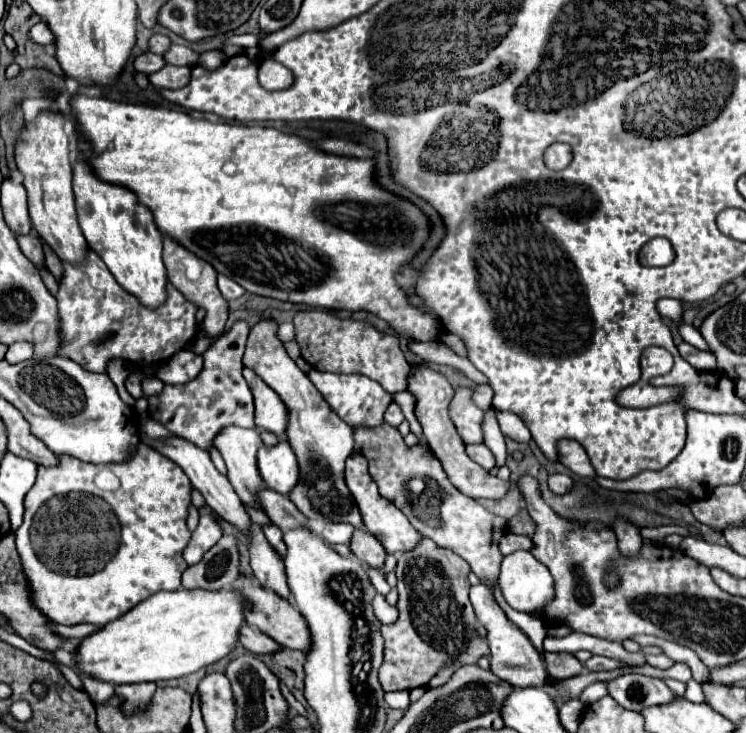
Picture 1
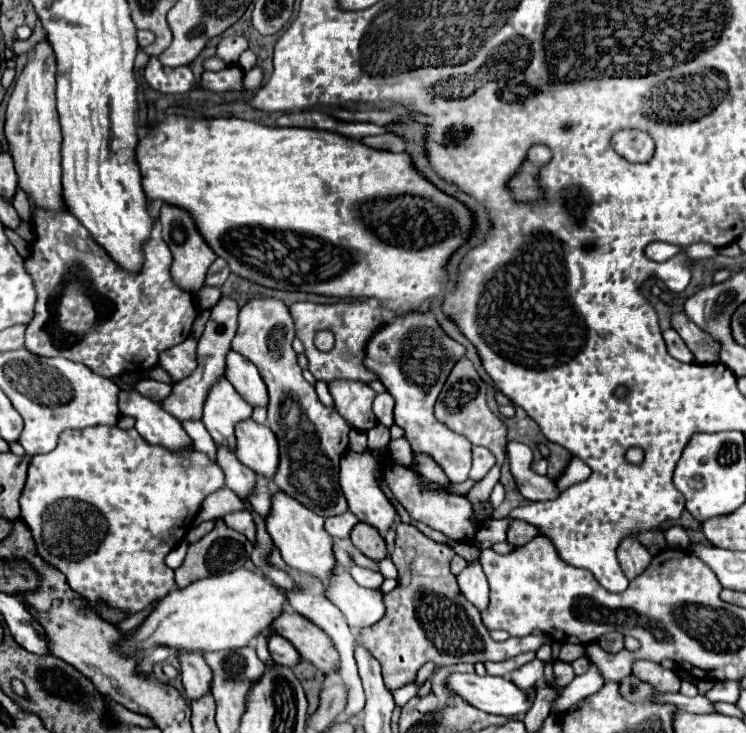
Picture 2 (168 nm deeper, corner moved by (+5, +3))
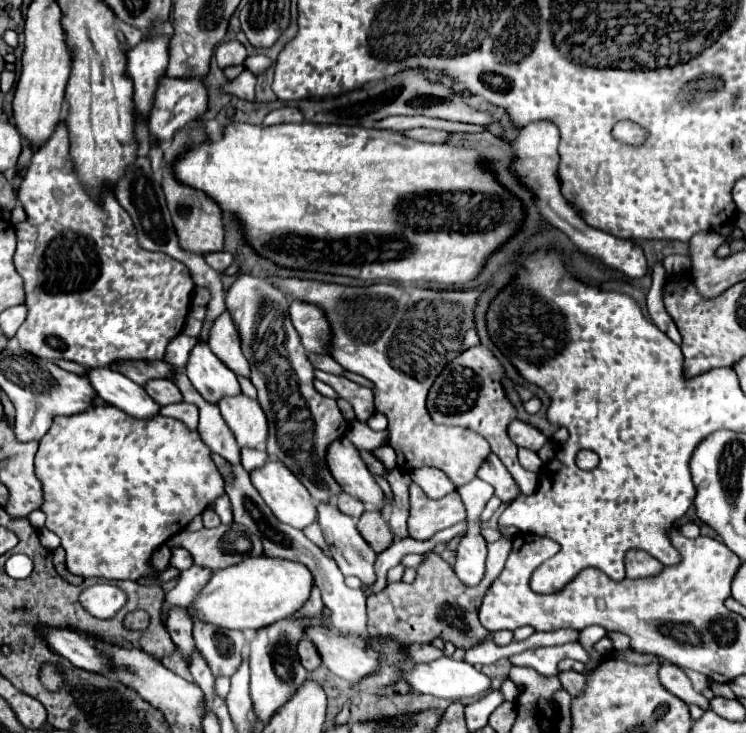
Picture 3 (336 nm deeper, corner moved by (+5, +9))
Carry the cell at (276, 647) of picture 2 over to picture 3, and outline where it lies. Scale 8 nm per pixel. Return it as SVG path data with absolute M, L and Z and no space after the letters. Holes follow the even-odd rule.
M304 638L304 640L298 642L298 656L300 656L302 666L304 666L308 672L314 670L314 668L318 668L318 666L322 664L322 662L320 662L320 656L316 654L314 644L312 644L308 638Z

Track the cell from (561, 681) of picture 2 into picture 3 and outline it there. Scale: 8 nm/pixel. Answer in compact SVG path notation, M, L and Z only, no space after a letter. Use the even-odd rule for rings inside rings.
M564 670L564 672L558 674L558 678L560 678L560 684L570 692L570 696L580 696L582 694L584 684L586 684L584 674L574 672L574 670Z

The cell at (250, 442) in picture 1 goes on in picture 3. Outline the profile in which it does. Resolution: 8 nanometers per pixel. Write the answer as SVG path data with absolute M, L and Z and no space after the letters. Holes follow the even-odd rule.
M196 344L188 364L186 376L192 386L200 392L200 396L212 404L220 402L220 398L232 398L232 394L240 394L240 382L232 370L228 370L206 344Z

